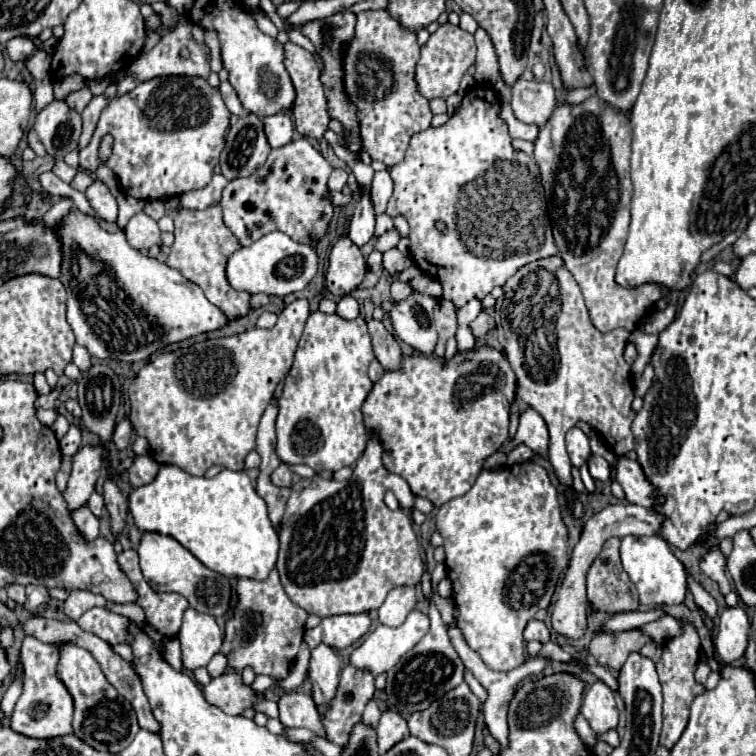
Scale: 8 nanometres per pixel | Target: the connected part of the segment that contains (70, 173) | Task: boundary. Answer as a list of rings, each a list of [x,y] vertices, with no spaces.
[[[58,160],[52,172],[54,172],[60,180],[64,180],[64,182],[70,182],[70,178],[74,178],[74,176],[76,176],[76,168],[68,166],[64,160]]]

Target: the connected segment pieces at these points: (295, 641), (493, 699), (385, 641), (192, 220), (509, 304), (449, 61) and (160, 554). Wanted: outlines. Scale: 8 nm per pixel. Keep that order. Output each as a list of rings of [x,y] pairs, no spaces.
[[[276,568],[264,582],[240,578],[236,594],[238,604],[234,606],[230,620],[226,620],[224,644],[220,648],[220,654],[224,654],[228,660],[228,668],[242,672],[246,666],[250,666],[256,674],[266,674],[276,680],[286,678],[300,648],[308,612],[298,608],[286,596]]]
[[[438,563],[435,569],[431,573],[431,583],[432,589],[434,592],[433,600],[436,602],[436,606],[438,606],[438,610],[440,610],[440,614],[442,614],[442,620],[446,622],[446,626],[452,626],[450,630],[448,630],[448,634],[450,634],[450,640],[452,640],[452,644],[454,644],[454,648],[456,648],[456,652],[460,654],[460,658],[462,658],[462,662],[464,662],[464,666],[468,668],[468,670],[472,670],[472,674],[474,674],[474,678],[484,686],[484,690],[488,692],[488,698],[486,698],[486,702],[482,704],[482,712],[484,712],[484,722],[486,722],[486,726],[488,726],[488,730],[490,730],[490,734],[500,742],[500,746],[504,748],[506,744],[508,744],[508,724],[506,724],[506,714],[508,714],[508,704],[510,704],[510,700],[514,698],[514,692],[516,692],[516,686],[524,680],[524,678],[528,678],[528,676],[536,676],[536,674],[540,674],[548,664],[550,664],[550,658],[544,658],[544,656],[536,656],[536,658],[528,658],[522,666],[518,666],[518,668],[514,668],[514,670],[510,670],[510,672],[494,672],[494,670],[490,670],[484,662],[482,662],[482,658],[474,652],[474,650],[470,650],[468,648],[468,644],[466,644],[466,640],[464,640],[464,636],[462,636],[462,632],[460,632],[460,628],[456,626],[456,618],[454,618],[454,608],[450,606],[450,602],[448,602],[448,598],[442,598],[437,593],[437,585],[438,583],[446,577],[446,566],[445,564]]]
[[[412,610],[406,618],[406,622],[398,628],[390,628],[390,626],[378,626],[374,632],[370,632],[366,636],[366,640],[350,654],[350,664],[356,666],[358,670],[368,670],[372,676],[378,676],[382,672],[388,672],[392,666],[396,666],[396,662],[408,652],[412,650],[412,646],[418,644],[418,640],[428,632],[430,628],[430,620],[428,616],[424,616],[418,610]]]
[[[212,204],[206,210],[180,210],[174,214],[174,244],[170,246],[170,254],[166,264],[184,274],[190,282],[198,284],[204,290],[204,296],[222,310],[222,314],[232,322],[244,318],[252,312],[250,294],[238,292],[230,286],[226,278],[226,262],[228,258],[240,250],[238,238],[224,226],[220,204]]]
[[[560,256],[530,262],[522,266],[512,278],[508,278],[508,282],[504,284],[504,302],[502,306],[500,302],[496,304],[494,320],[498,340],[504,346],[508,362],[512,364],[518,376],[518,398],[526,406],[534,408],[544,418],[550,430],[550,464],[562,486],[572,486],[572,464],[566,456],[565,436],[576,422],[582,420],[588,422],[592,428],[598,428],[606,444],[618,456],[624,456],[634,450],[634,436],[630,430],[630,424],[636,416],[636,412],[632,412],[630,408],[634,392],[630,382],[630,366],[624,362],[622,356],[630,332],[624,328],[616,328],[608,334],[602,334],[592,326],[582,292],[572,274],[566,270],[564,260]]]
[[[450,22],[440,26],[430,36],[428,44],[422,48],[422,54],[420,54],[420,60],[416,66],[416,82],[418,82],[420,94],[428,100],[448,98],[448,96],[456,94],[464,72],[474,64],[474,56],[476,56],[476,44],[474,44],[472,34],[464,32],[460,26],[452,26]]]
[[[144,532],[140,546],[140,570],[144,574],[144,580],[152,586],[156,592],[178,592],[182,594],[190,608],[212,614],[212,616],[224,616],[230,602],[230,580],[220,576],[218,572],[206,568],[198,558],[194,558],[180,542],[176,542],[172,536],[164,536],[158,532]]]

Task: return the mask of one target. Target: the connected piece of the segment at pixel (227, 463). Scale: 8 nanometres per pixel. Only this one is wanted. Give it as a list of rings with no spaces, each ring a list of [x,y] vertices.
[[[298,298],[280,312],[276,326],[270,330],[252,328],[228,338],[204,340],[190,348],[164,352],[156,360],[148,362],[132,380],[128,396],[132,408],[130,422],[136,434],[148,440],[150,456],[160,464],[176,464],[194,476],[204,476],[214,464],[236,472],[244,470],[244,458],[256,448],[260,418],[292,366],[296,344],[302,336],[308,314],[308,300]]]

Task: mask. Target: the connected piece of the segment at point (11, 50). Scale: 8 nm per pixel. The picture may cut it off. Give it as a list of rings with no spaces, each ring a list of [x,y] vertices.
[[[24,36],[12,38],[12,40],[6,44],[6,52],[8,52],[8,56],[10,56],[12,60],[26,60],[26,58],[30,58],[30,56],[34,54],[34,50],[36,50],[34,42],[32,42],[30,38],[24,38]]]

